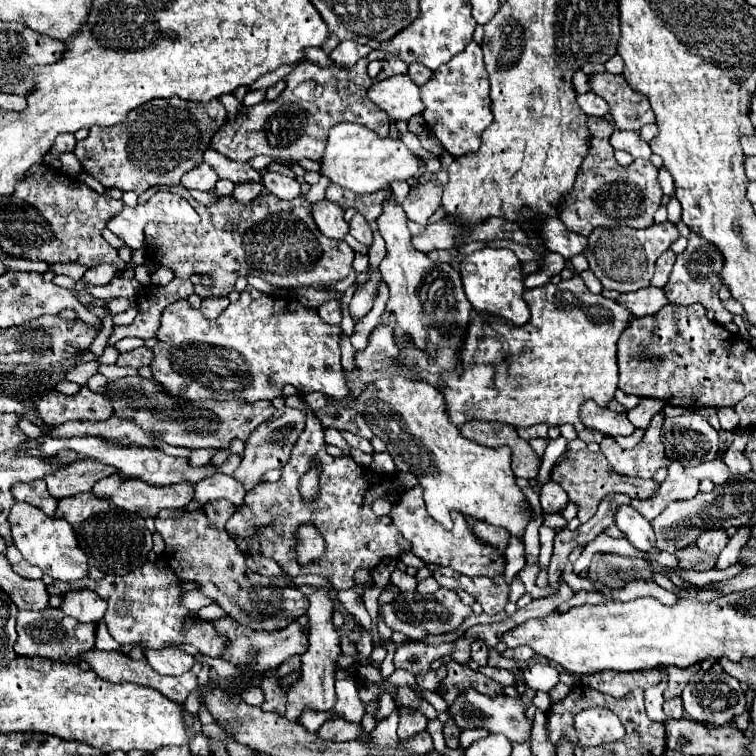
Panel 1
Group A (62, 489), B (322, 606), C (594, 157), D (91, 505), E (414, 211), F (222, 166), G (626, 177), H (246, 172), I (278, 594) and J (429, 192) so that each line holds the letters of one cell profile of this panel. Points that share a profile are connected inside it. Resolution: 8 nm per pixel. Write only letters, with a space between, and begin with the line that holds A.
A
B
C G
D
E J
F H
I

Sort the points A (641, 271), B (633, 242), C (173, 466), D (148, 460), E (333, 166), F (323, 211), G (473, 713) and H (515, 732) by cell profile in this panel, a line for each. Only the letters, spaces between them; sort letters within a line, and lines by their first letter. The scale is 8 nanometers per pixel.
A B
C D
E
F
G H

